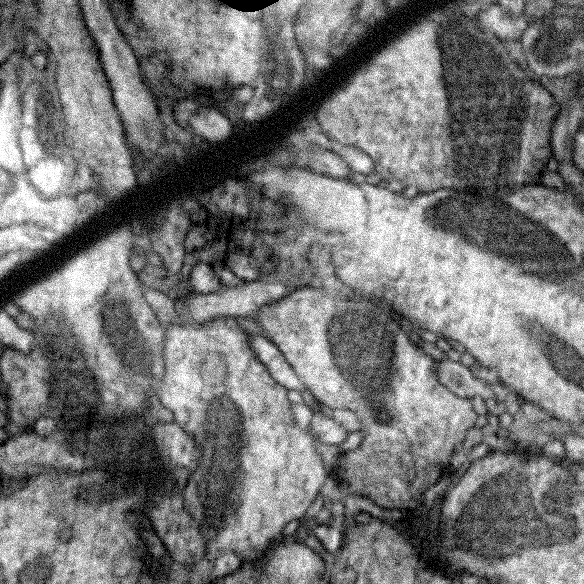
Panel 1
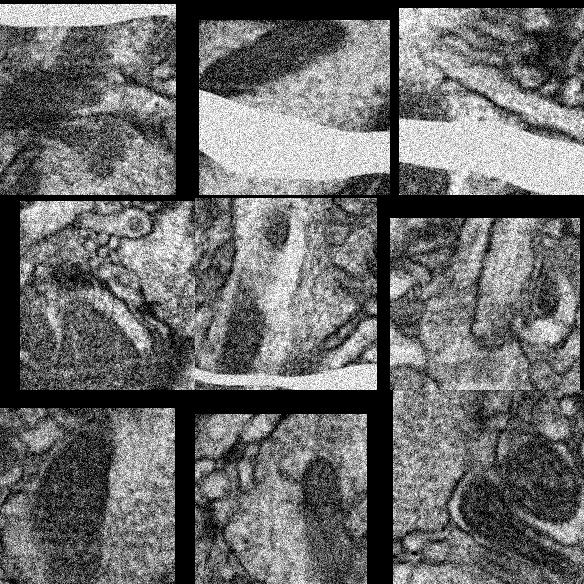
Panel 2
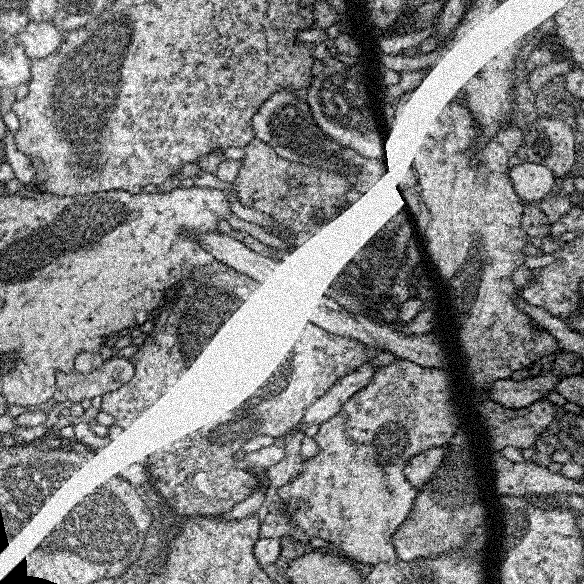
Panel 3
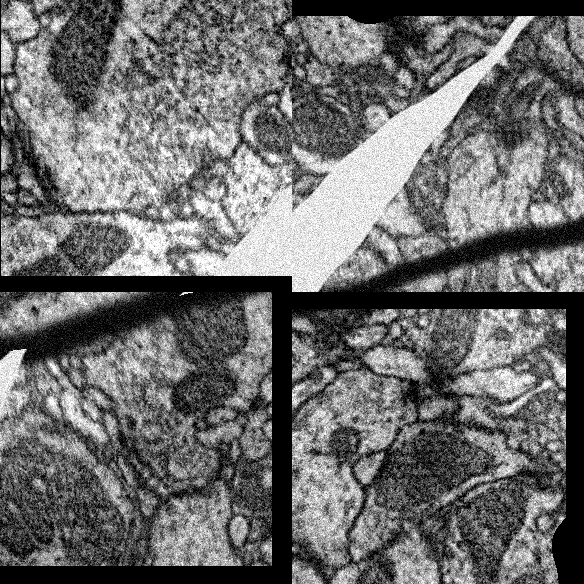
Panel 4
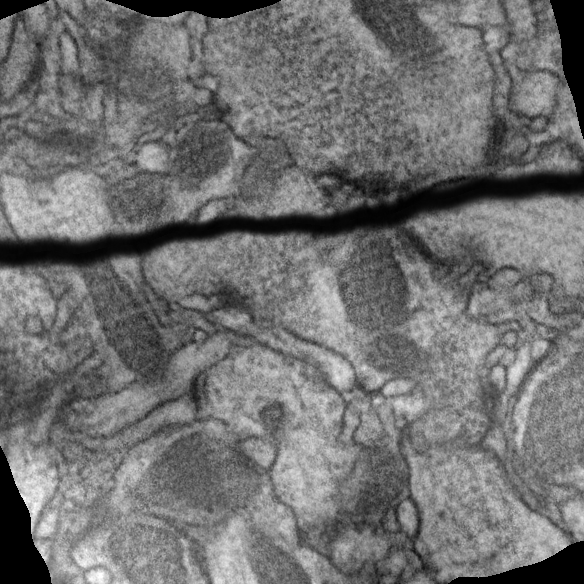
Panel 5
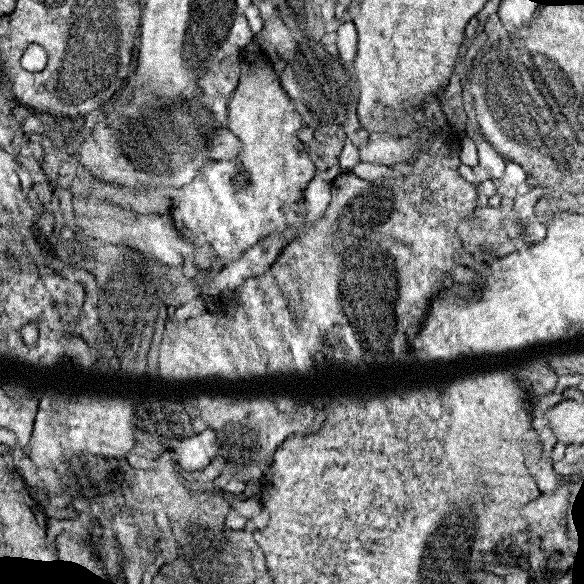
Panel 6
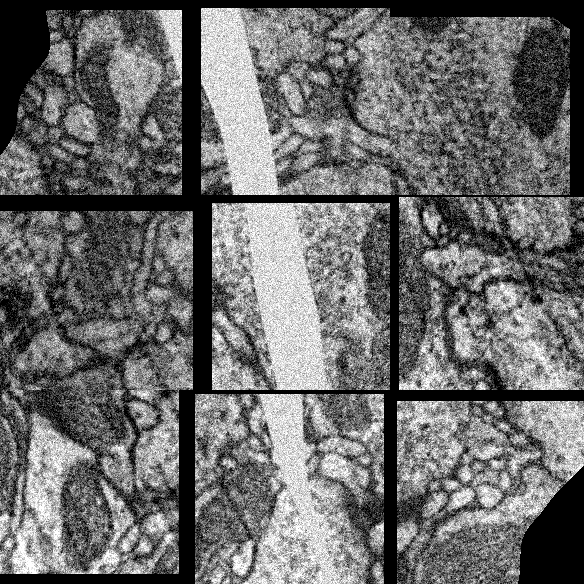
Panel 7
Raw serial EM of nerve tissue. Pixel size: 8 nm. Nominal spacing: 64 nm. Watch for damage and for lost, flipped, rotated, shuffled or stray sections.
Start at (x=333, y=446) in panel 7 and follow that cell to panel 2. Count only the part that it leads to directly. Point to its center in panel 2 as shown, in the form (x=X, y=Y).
(x=201, y=467)

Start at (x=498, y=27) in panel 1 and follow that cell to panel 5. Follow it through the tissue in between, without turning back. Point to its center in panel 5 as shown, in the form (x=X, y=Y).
(x=480, y=3)

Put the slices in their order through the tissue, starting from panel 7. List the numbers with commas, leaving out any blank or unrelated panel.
7, 6, 5, 4, 3, 2, 1

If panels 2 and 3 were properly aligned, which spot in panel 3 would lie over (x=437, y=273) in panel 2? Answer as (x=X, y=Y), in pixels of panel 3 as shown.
(x=404, y=77)

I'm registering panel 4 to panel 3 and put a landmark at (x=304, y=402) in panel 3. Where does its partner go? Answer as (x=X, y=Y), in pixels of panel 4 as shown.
(x=261, y=373)

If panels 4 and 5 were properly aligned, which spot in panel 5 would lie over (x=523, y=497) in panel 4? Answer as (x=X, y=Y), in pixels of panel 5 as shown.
(x=110, y=546)

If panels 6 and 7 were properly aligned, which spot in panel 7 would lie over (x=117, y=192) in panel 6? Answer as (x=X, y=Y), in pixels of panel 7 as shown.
(x=56, y=364)

